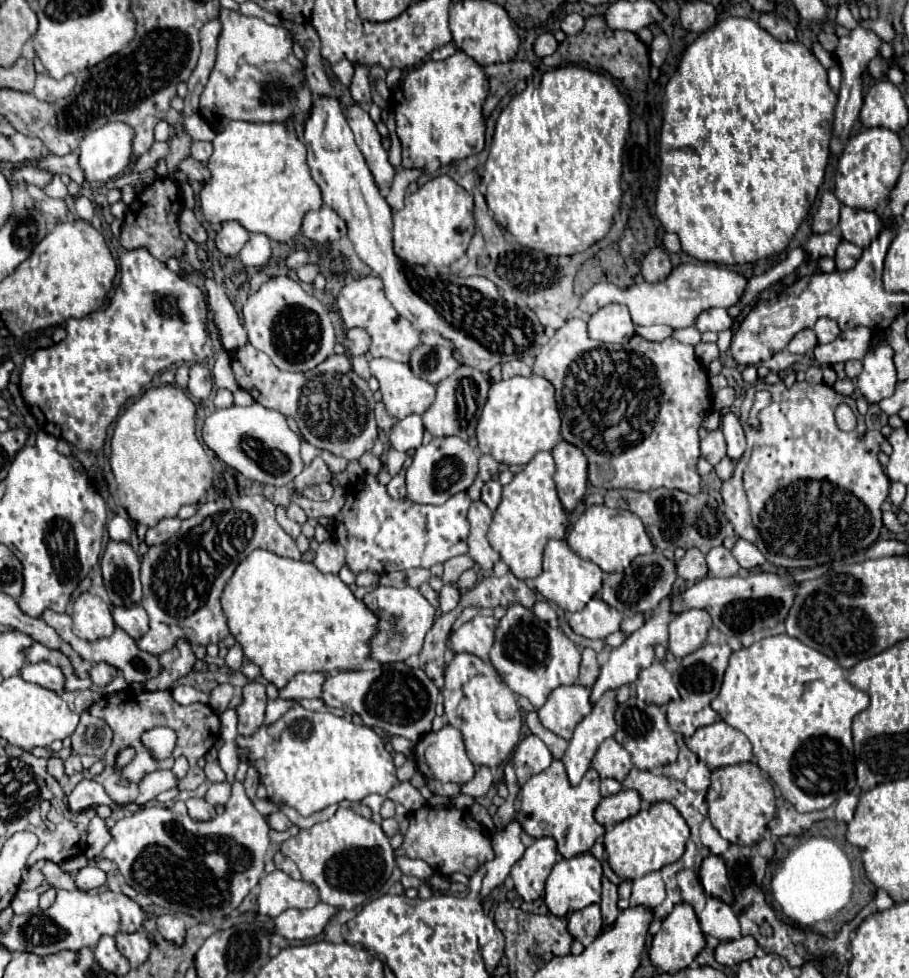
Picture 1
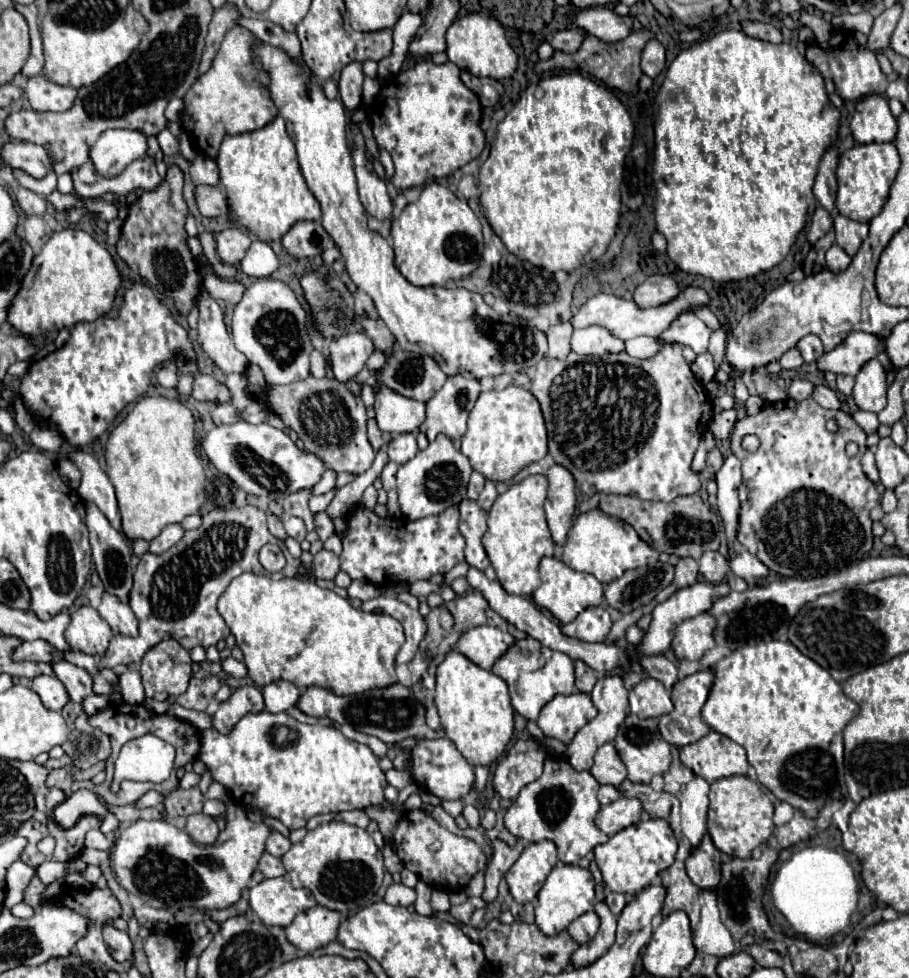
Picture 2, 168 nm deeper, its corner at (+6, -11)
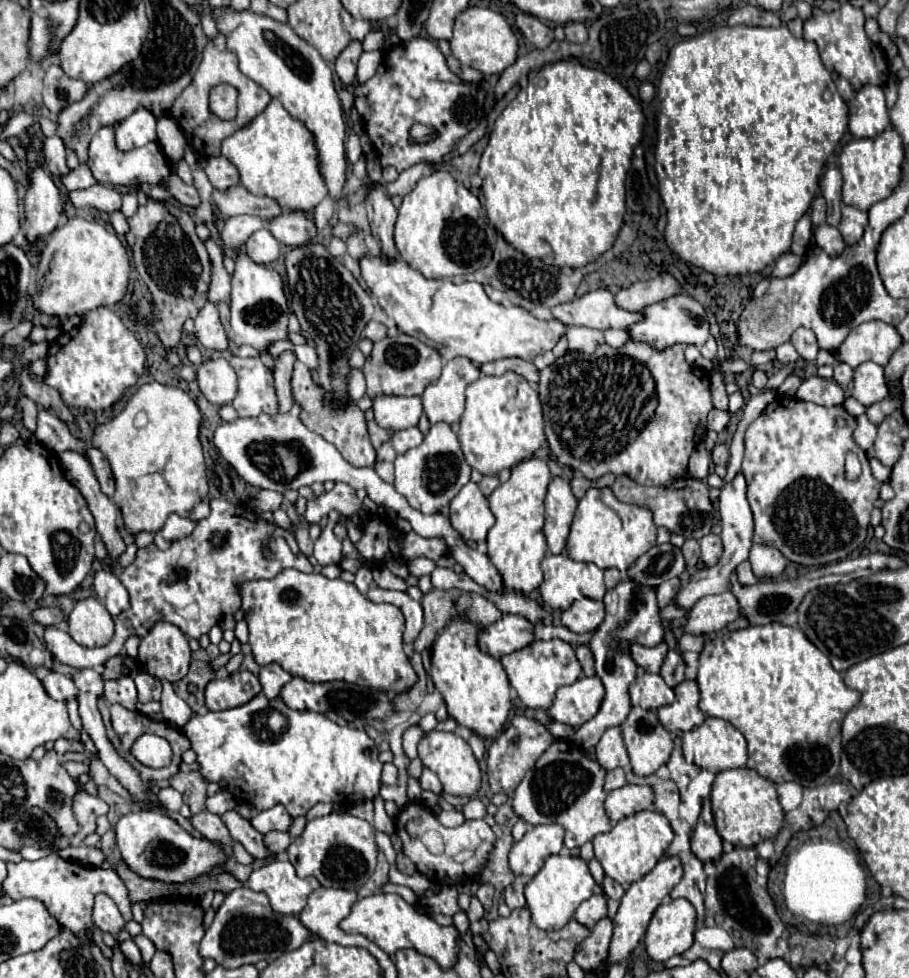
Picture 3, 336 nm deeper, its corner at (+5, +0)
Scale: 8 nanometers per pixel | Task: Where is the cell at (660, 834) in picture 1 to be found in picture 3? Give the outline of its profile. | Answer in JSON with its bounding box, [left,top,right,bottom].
[593,811,673,885]

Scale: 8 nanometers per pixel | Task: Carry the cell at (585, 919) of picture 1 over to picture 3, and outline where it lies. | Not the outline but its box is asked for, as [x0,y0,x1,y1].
[575,895,607,929]

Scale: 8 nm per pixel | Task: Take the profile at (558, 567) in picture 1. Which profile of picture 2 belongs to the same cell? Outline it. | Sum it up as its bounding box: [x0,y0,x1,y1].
[532,556,602,624]

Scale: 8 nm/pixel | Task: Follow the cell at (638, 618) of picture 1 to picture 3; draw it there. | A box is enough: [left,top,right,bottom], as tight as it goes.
[657,579,681,607]

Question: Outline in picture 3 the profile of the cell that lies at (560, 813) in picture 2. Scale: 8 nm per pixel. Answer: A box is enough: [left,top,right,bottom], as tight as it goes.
[513,739,611,849]

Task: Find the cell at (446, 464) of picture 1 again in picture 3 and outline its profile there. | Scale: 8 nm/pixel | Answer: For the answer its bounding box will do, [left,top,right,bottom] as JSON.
[395,423,471,513]

